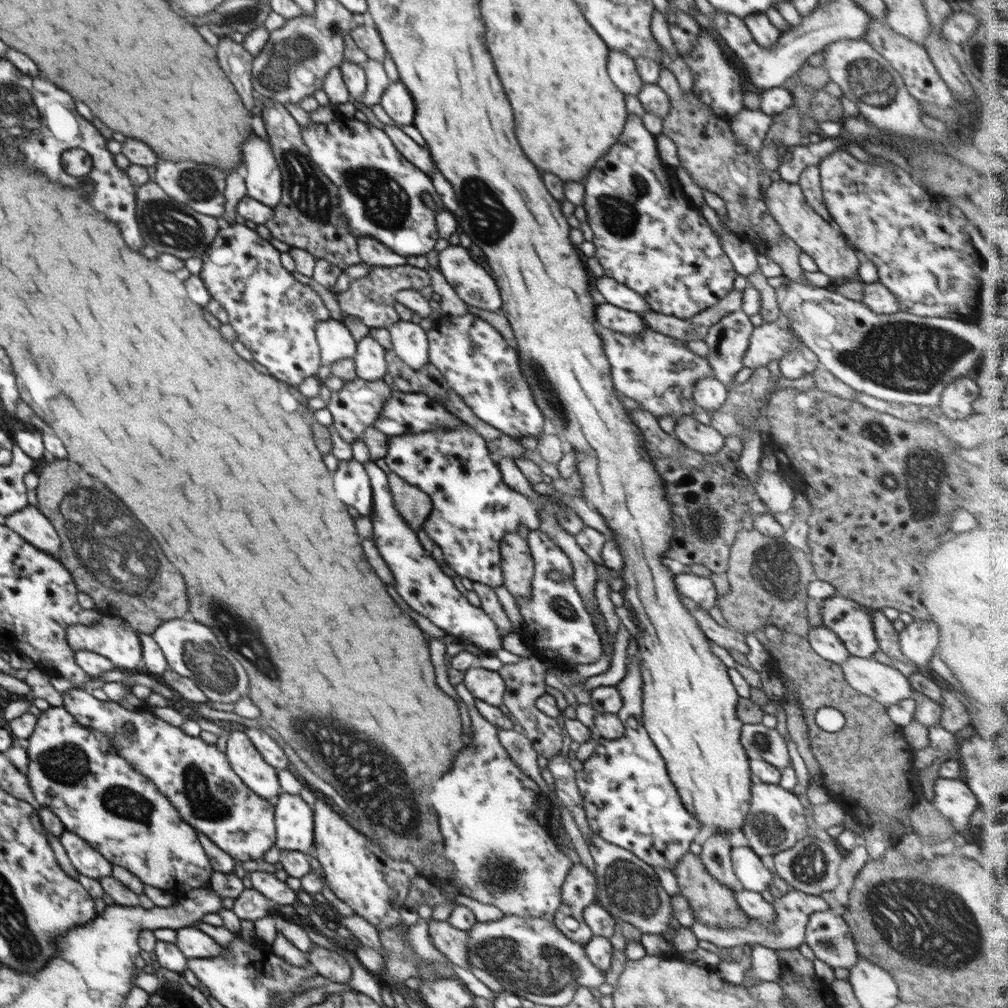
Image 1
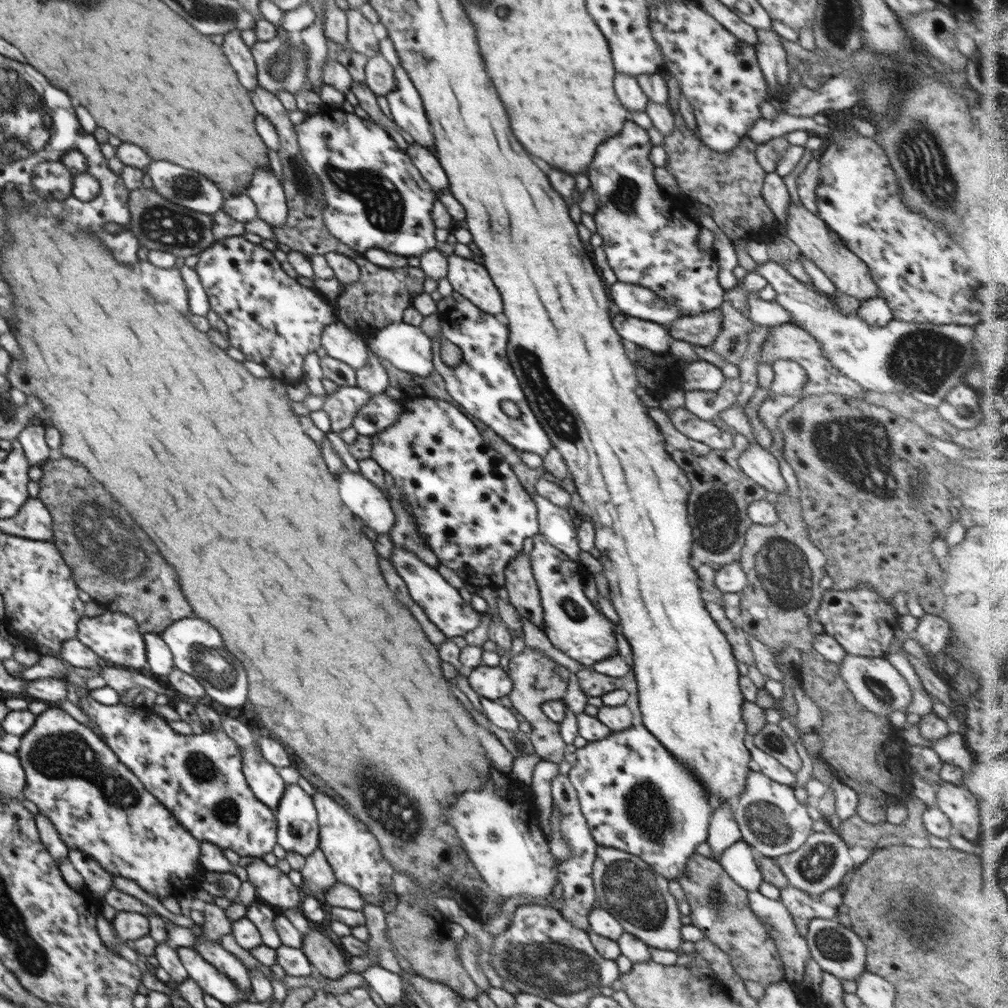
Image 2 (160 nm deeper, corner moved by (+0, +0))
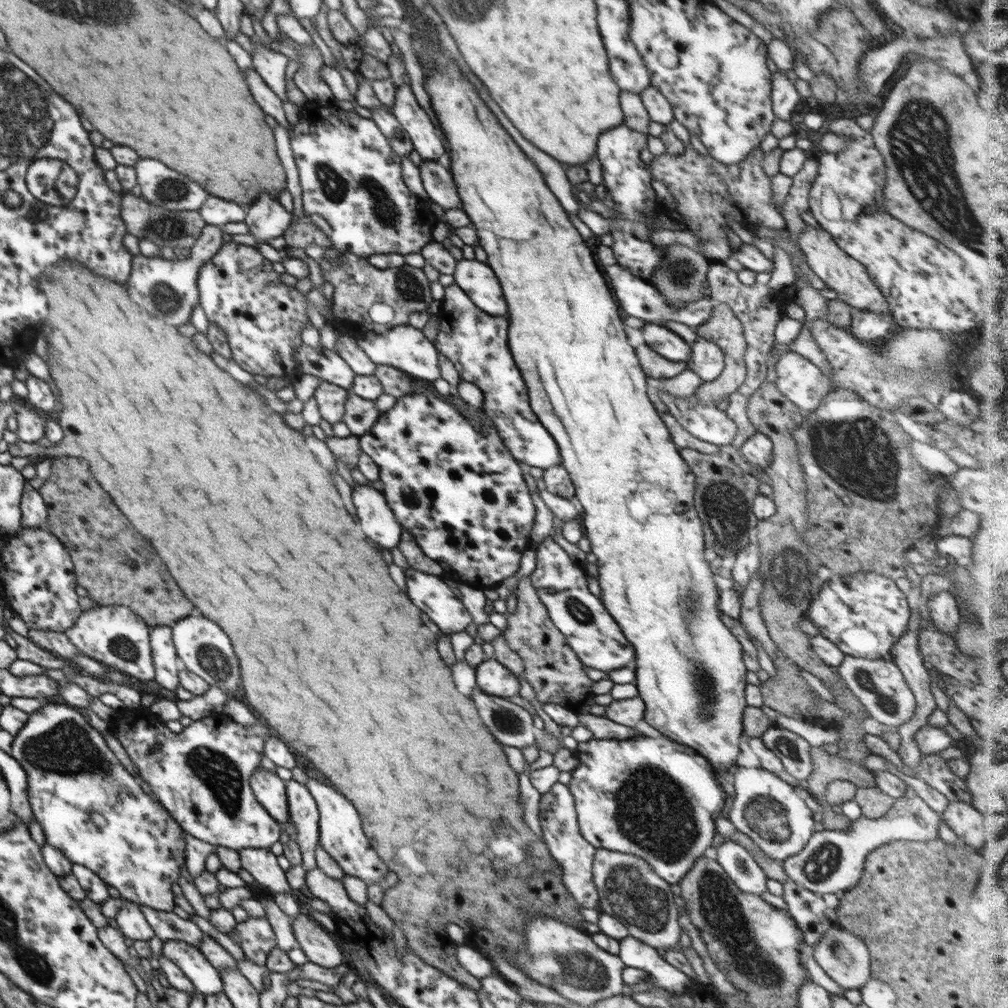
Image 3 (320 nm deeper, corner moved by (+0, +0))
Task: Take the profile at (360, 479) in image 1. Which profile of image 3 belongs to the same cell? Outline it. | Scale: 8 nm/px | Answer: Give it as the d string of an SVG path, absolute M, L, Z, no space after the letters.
M356 484L352 491L358 520L368 538L384 548L394 548L400 543L402 526L396 520L382 491L367 484Z

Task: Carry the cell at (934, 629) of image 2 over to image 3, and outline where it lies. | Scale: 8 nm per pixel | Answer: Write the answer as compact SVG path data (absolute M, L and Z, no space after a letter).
M952 588L932 595L927 600L927 607L935 629L950 634L957 630L963 614Z

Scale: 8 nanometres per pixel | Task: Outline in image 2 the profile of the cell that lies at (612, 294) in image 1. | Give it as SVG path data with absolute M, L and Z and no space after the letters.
M616 281L609 287L608 296L623 314L641 318L641 320L656 322L667 327L682 317L678 306L664 302L644 286Z

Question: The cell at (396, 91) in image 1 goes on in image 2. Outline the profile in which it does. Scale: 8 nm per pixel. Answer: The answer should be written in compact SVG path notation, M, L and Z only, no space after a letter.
M400 63L393 68L393 75L395 87L385 96L389 102L393 121L402 130L410 133L420 146L434 148L435 138L418 89Z

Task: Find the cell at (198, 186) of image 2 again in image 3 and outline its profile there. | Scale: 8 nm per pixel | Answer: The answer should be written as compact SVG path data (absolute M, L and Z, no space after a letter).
M139 160L133 169L143 200L154 206L166 210L198 211L208 198L208 192L202 190L196 182L174 172L158 160Z

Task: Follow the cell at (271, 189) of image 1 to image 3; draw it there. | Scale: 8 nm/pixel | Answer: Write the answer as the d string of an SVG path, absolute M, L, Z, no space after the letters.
M262 194L247 210L245 223L249 234L267 242L272 238L283 236L291 226L292 213L288 213L278 198Z

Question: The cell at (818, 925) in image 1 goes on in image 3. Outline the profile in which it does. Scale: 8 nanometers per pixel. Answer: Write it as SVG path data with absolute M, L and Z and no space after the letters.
M838 924L830 926L814 945L816 962L845 990L859 990L871 979L866 944Z

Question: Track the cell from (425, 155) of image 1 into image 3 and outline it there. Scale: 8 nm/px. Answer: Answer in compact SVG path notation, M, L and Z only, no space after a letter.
M424 160L419 169L423 187L431 202L435 202L444 210L463 209L456 181L449 168L445 168L437 161Z

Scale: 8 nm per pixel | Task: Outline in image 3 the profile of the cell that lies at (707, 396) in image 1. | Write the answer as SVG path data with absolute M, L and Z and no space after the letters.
M697 338L691 350L690 369L706 383L712 382L727 365L723 349L708 340Z

